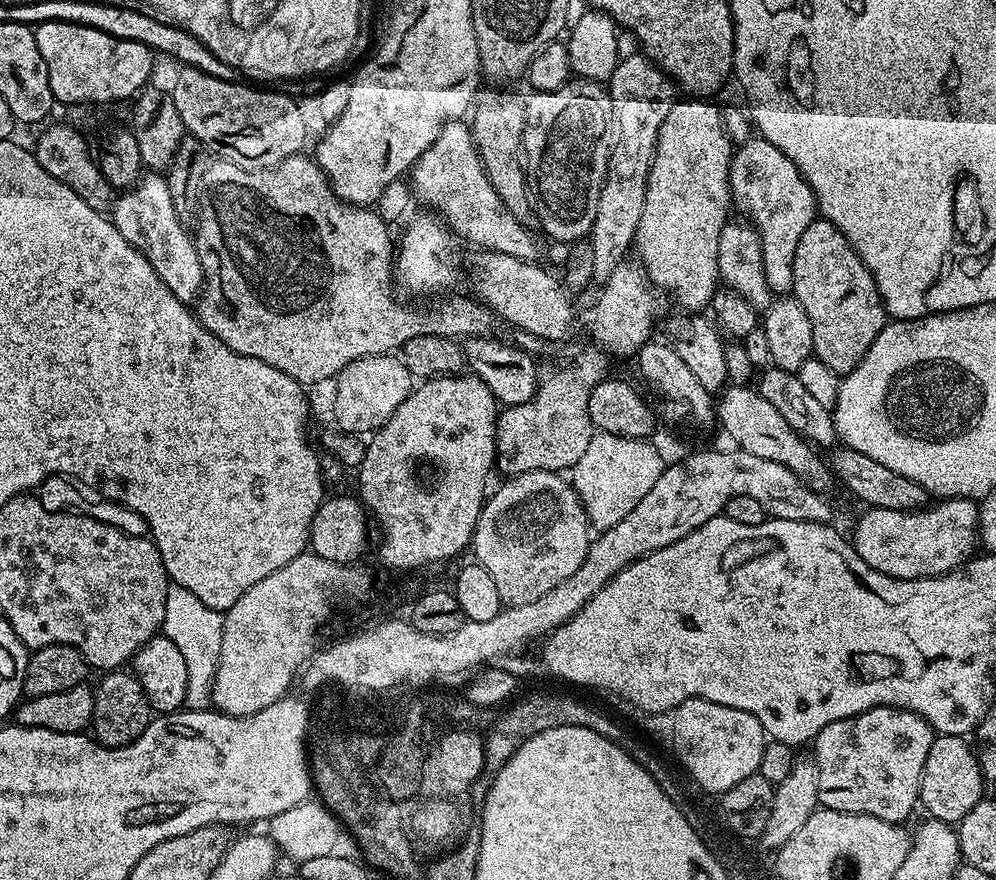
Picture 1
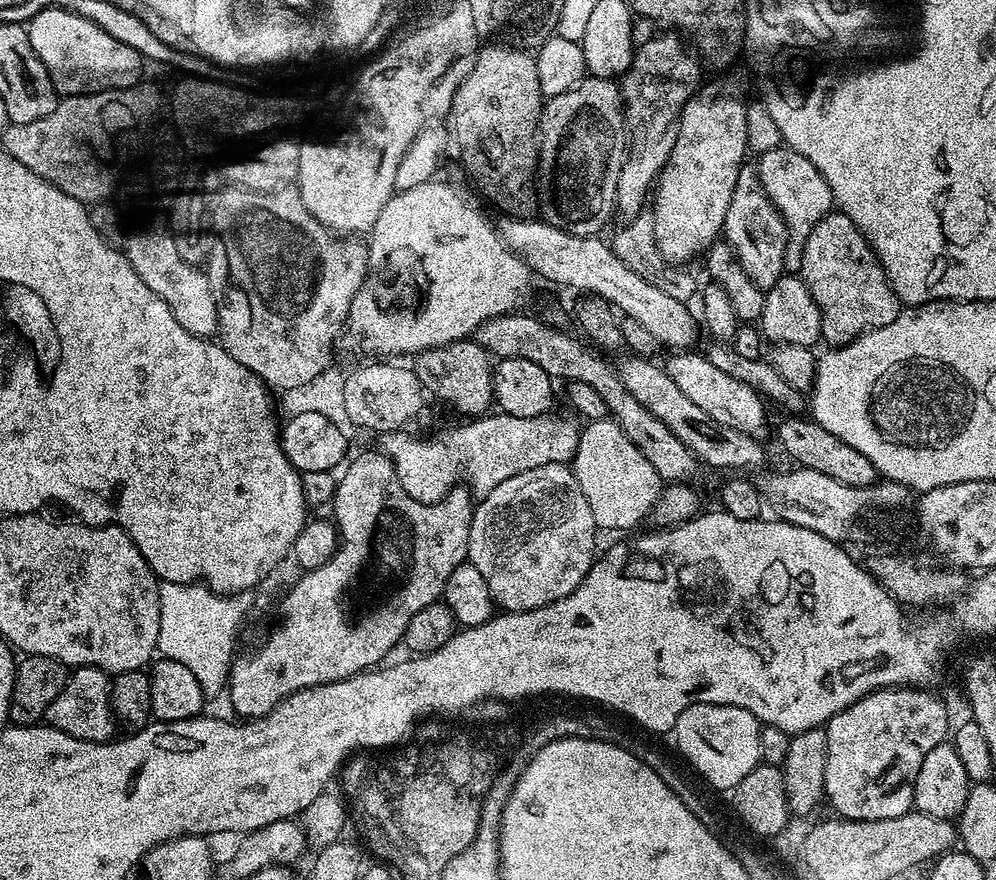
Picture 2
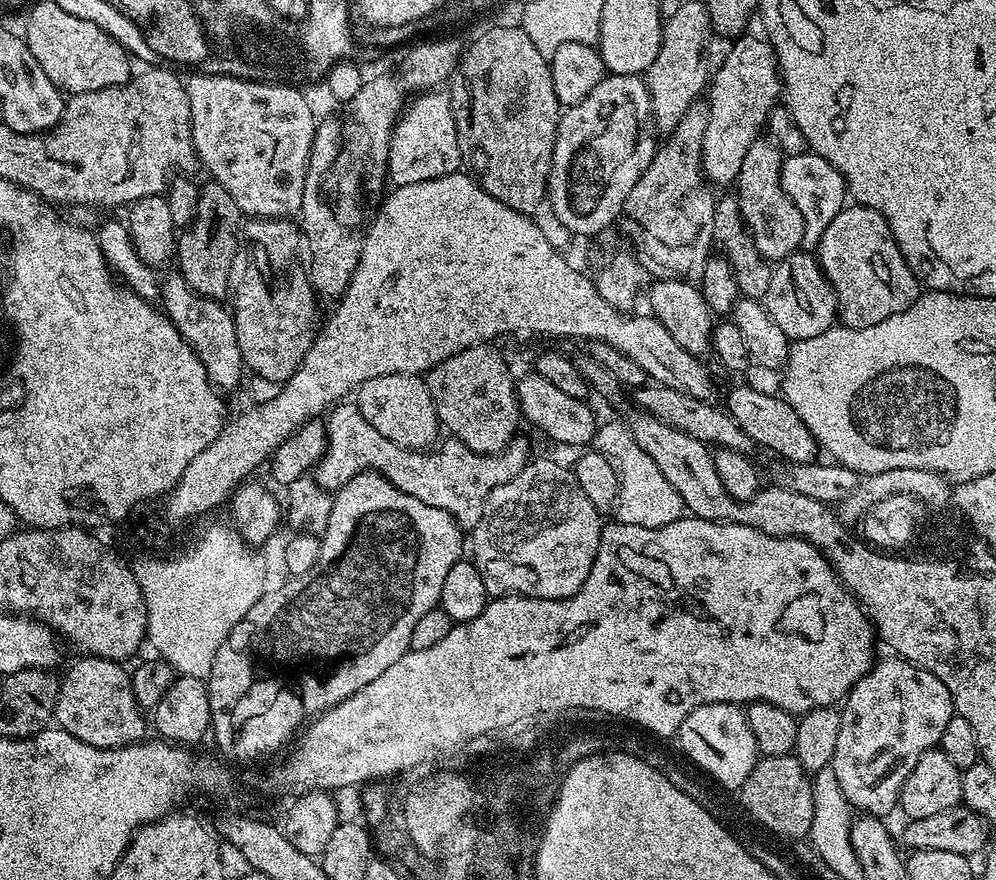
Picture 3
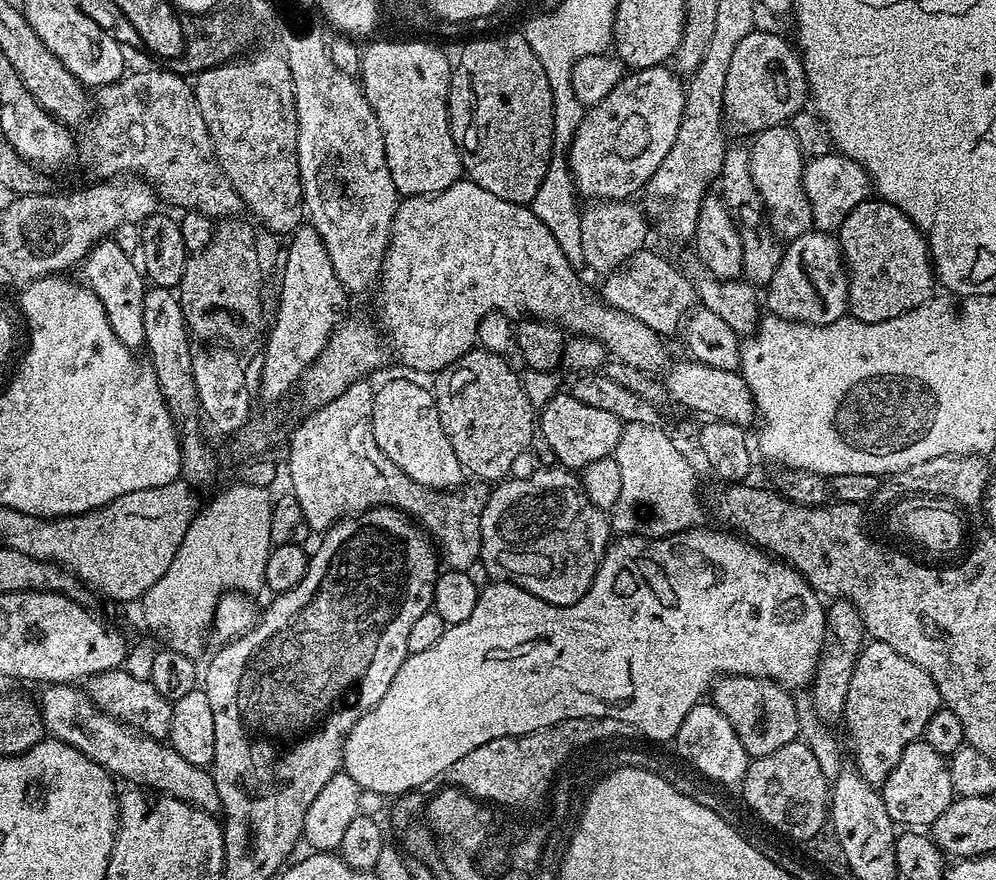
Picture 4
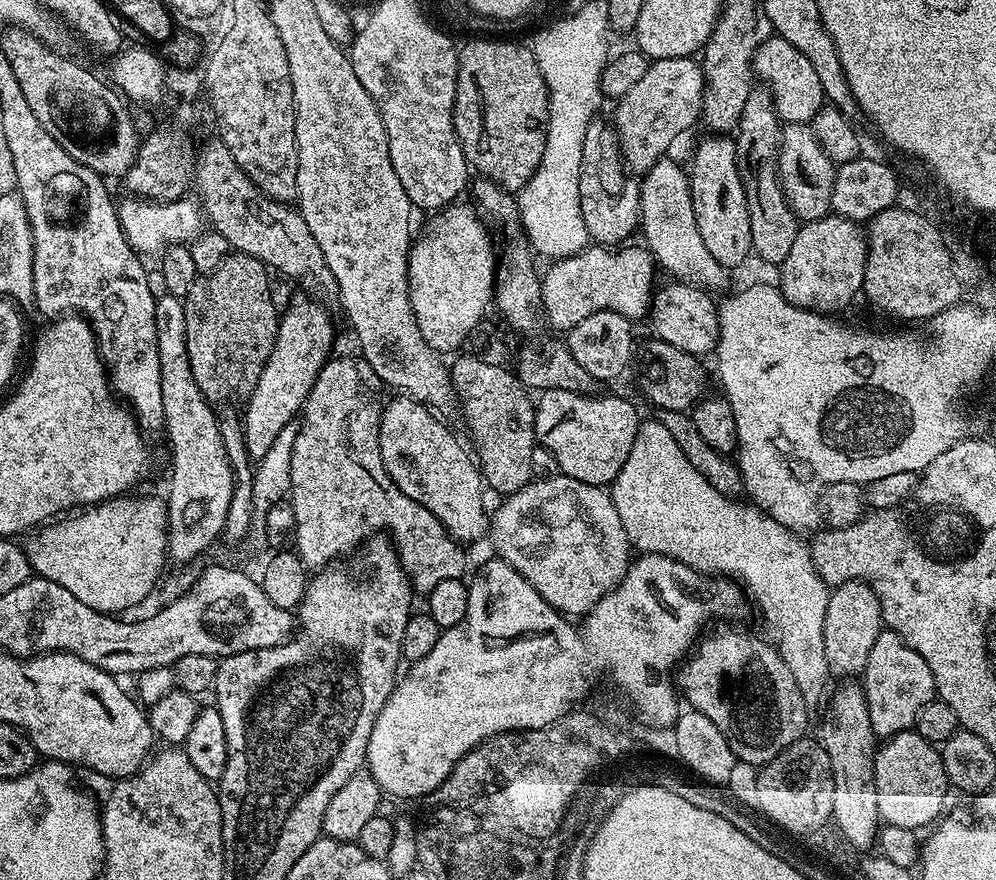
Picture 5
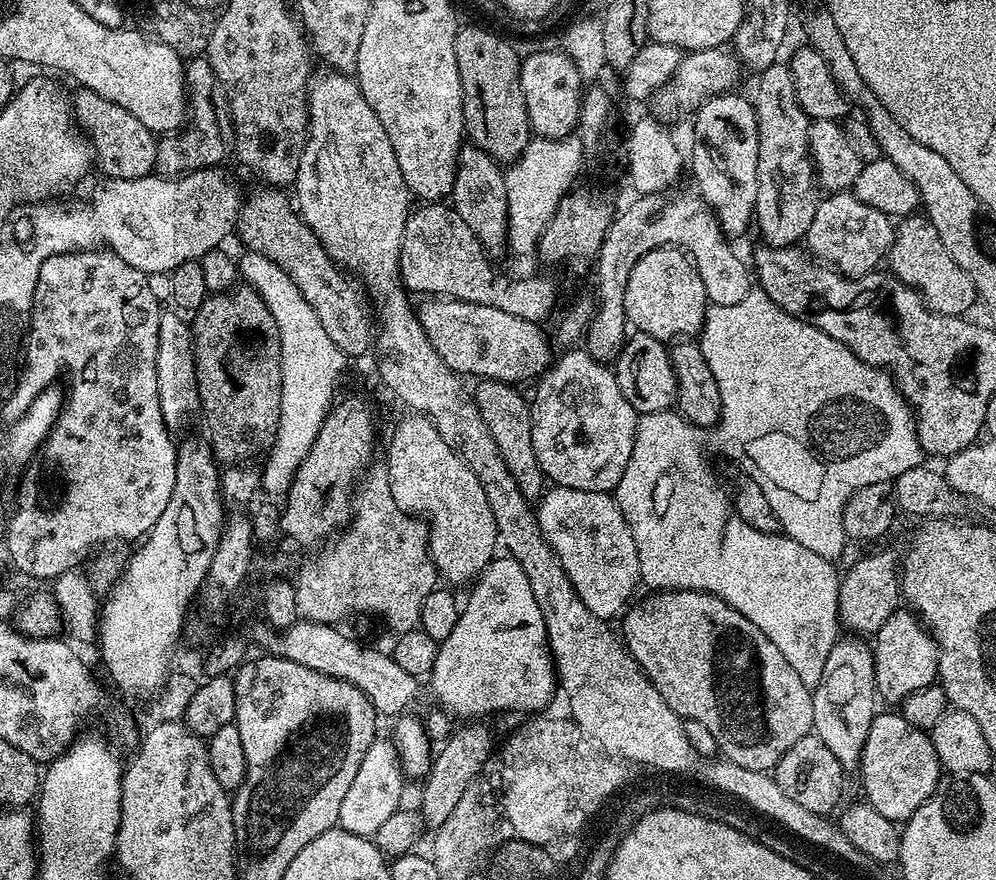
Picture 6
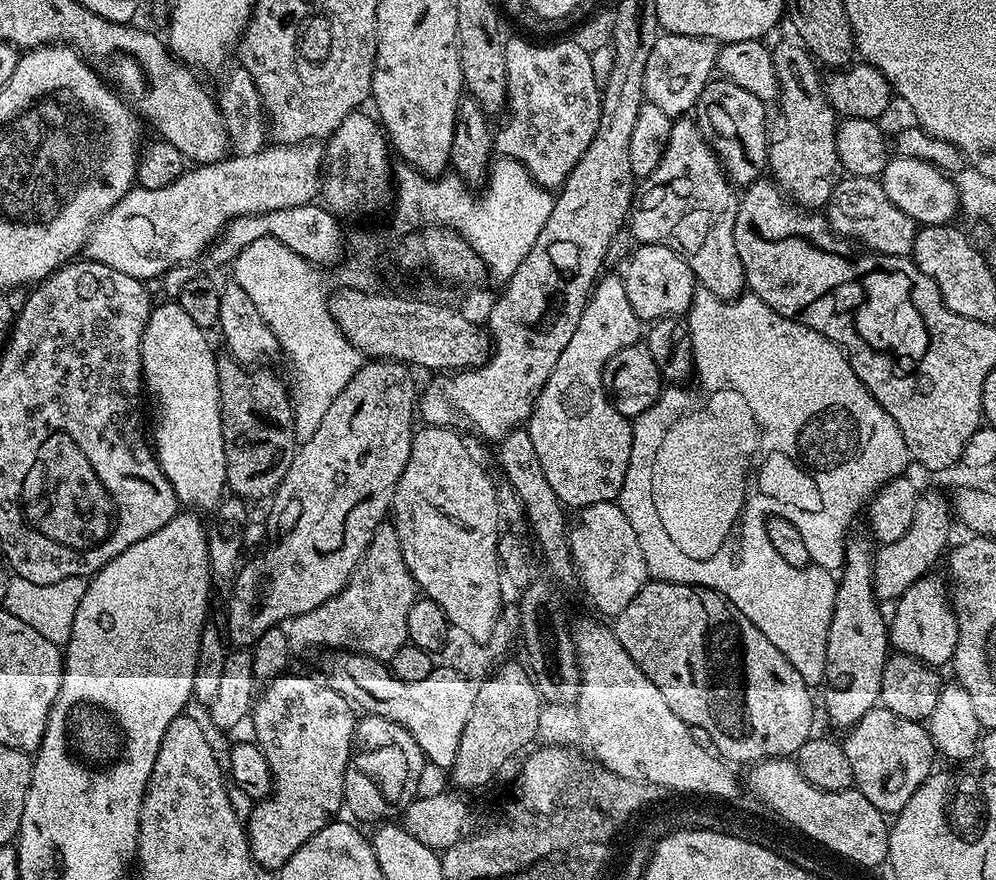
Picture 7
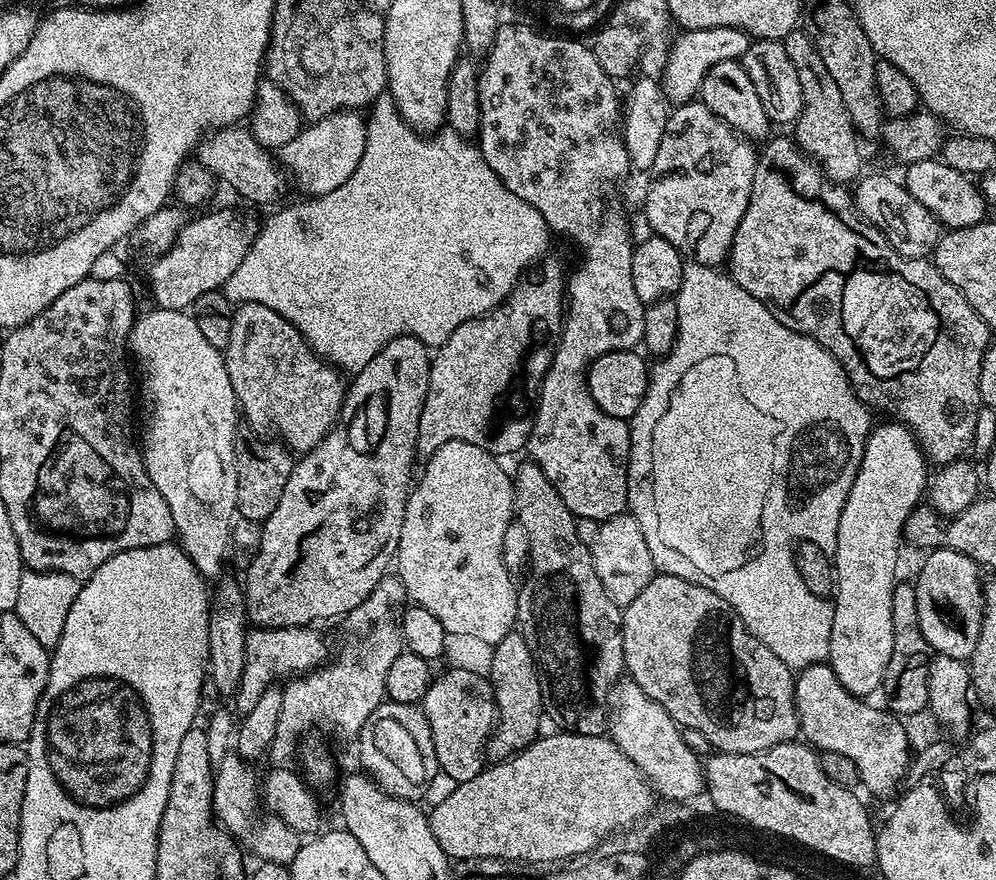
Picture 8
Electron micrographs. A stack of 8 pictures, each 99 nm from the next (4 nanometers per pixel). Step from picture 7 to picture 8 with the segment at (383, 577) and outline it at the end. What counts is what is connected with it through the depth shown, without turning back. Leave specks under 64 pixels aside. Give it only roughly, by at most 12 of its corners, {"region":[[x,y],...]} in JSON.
{"region":[[385,575],[343,617],[340,660],[293,679],[270,749],[312,720],[359,737],[405,651],[402,582]]}

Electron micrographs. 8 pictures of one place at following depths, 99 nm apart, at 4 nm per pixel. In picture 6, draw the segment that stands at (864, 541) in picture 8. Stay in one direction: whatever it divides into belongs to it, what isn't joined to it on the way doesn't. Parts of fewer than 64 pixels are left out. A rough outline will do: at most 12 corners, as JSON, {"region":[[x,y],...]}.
{"region":[[841,639],[812,689],[812,732],[859,769],[878,711],[874,658]]}

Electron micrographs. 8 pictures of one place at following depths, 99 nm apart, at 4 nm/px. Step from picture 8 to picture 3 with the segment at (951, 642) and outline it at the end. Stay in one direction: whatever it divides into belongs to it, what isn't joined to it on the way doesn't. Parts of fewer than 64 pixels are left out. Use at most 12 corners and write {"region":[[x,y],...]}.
{"region":[[895,654],[844,697],[830,765],[853,809],[897,811],[954,714]]}

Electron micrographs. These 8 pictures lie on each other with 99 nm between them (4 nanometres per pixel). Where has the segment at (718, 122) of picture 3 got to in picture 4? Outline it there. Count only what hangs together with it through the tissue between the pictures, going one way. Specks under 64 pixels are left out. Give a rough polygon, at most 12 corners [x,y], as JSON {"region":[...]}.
{"region":[[776,32],[734,46],[724,118],[787,125],[809,103],[804,61]]}

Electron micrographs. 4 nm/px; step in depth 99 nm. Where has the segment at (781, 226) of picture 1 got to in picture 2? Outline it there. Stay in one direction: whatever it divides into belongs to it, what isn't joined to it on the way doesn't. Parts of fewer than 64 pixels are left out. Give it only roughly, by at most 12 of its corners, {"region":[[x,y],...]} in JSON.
{"region":[[791,146],[756,173],[788,224],[784,267],[799,273],[810,230],[833,211],[830,186]]}

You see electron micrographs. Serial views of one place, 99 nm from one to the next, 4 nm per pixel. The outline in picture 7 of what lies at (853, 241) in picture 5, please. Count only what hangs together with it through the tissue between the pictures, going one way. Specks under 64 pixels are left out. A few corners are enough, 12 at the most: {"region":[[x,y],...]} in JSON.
{"region":[[845,175],[828,227],[881,256],[908,256],[918,231],[879,179]]}

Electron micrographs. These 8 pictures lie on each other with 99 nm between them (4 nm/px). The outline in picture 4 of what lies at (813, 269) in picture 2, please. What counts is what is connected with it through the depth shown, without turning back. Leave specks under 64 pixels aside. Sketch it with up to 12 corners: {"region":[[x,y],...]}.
{"region":[[858,202],[838,229],[848,312],[886,322],[932,299],[928,241]]}

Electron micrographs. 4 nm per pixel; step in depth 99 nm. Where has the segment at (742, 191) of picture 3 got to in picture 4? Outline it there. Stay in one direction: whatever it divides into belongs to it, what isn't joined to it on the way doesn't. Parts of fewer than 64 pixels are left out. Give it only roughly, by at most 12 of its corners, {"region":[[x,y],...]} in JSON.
{"region":[[782,124],[751,137],[750,174],[784,242],[813,231],[806,155]]}

